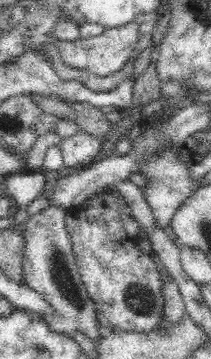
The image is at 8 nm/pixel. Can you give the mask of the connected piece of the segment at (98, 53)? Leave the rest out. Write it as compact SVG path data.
M136 22L128 23L127 25L118 27L116 29L105 30L100 36L89 39L79 38L74 41L59 40L54 41L54 46L60 52L62 61L75 69L87 73L95 73L100 77L106 77L115 71L123 69L123 66L135 49L139 39L139 25Z

